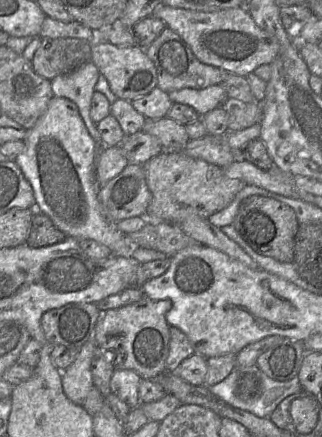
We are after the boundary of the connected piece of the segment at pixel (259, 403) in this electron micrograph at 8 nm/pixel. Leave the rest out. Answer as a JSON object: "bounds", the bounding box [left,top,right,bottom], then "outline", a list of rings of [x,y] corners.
{"bounds":[209,365,302,418],"outline":[[[257,365],[236,367],[221,382],[209,387],[211,393],[234,408],[247,411],[259,418],[269,418],[286,397],[302,391],[297,377],[289,381],[276,381],[263,373]]]}

